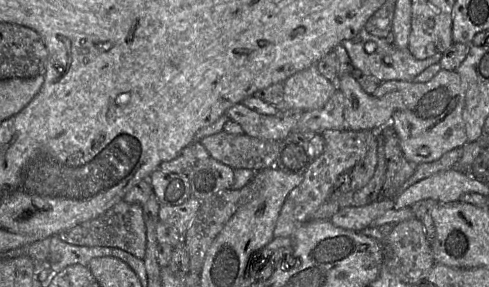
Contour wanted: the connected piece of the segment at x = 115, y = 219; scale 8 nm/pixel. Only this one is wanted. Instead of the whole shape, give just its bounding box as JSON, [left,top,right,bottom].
[57,200,146,260]

